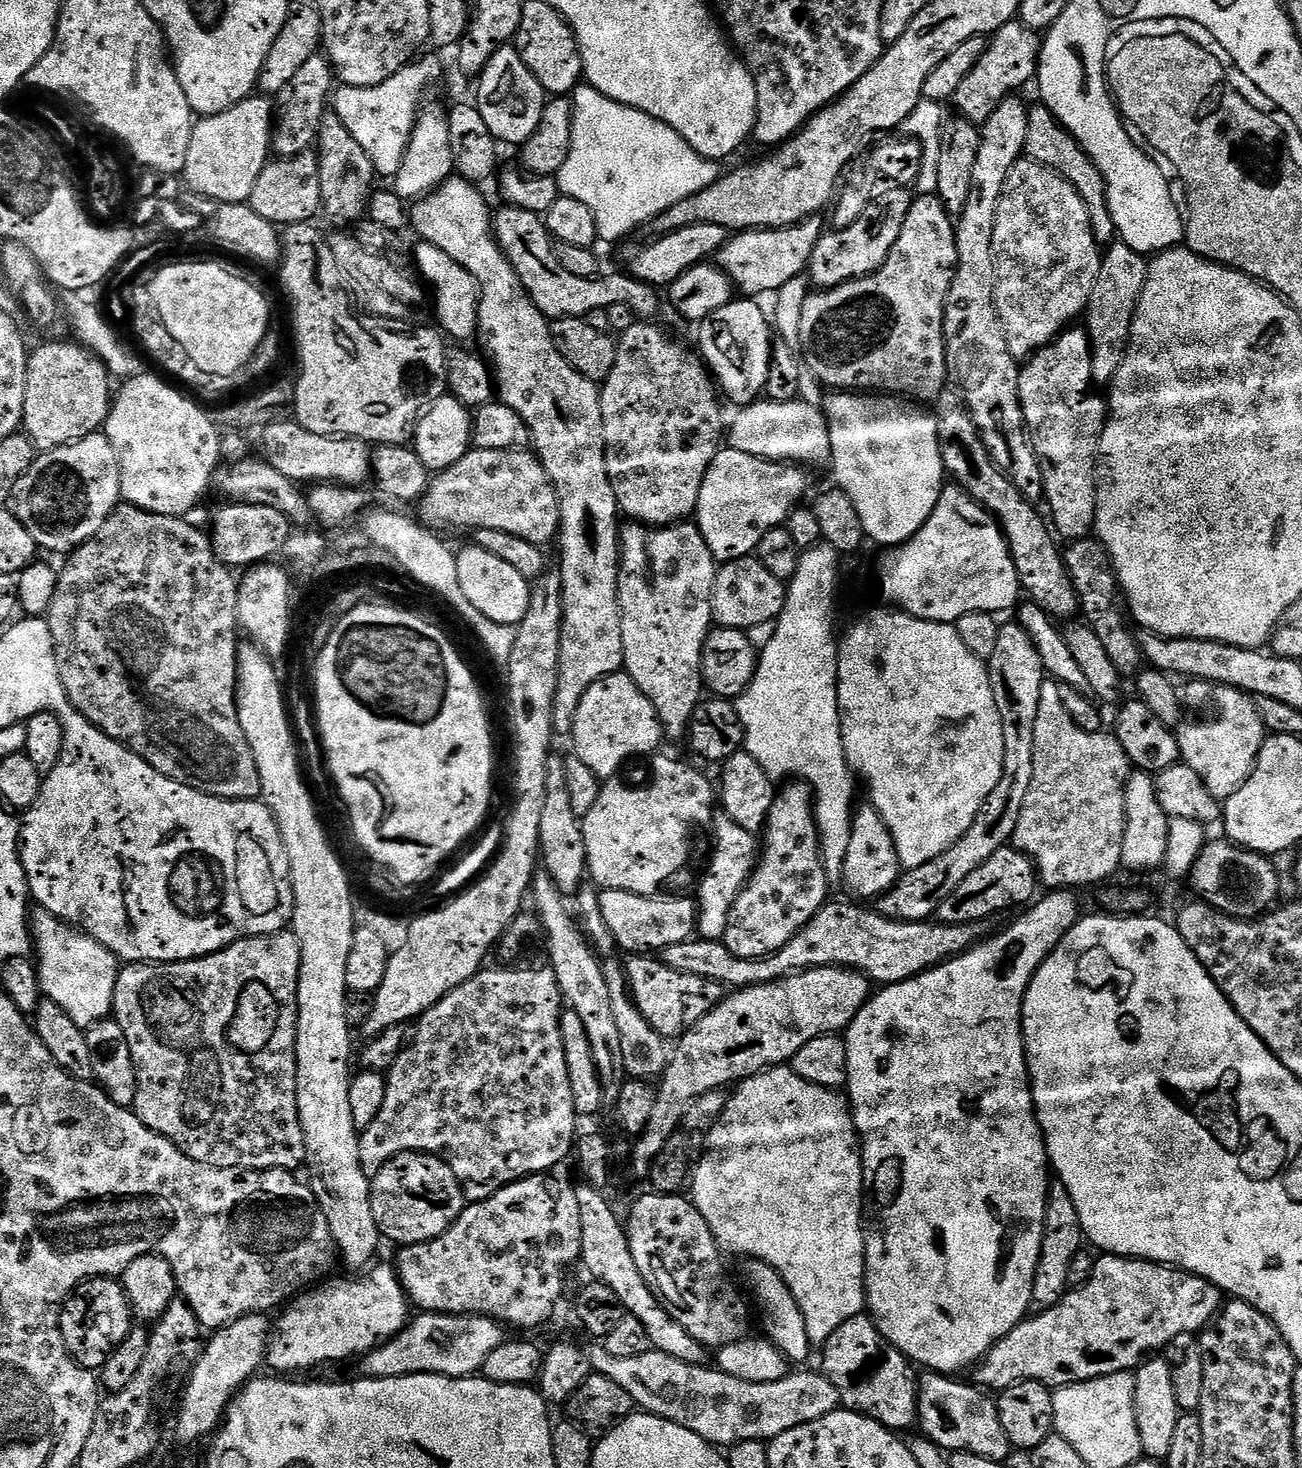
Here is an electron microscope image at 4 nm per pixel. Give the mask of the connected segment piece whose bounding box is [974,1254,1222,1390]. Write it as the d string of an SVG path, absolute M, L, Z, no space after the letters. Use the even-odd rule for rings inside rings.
M1101 1255L1097 1259L1092 1277L1084 1284L1073 1287L1064 1297L1059 1300L1054 1307L1045 1312L1036 1312L1031 1318L1025 1318L1019 1324L1014 1326L1014 1330L1010 1330L1010 1334L1003 1336L987 1354L979 1364L975 1365L976 1372L975 1383L984 1390L1003 1390L1014 1386L1020 1380L1033 1380L1039 1384L1046 1384L1049 1388L1055 1390L1064 1388L1067 1384L1081 1384L1087 1380L1096 1380L1099 1376L1109 1376L1110 1374L1118 1374L1119 1372L1132 1372L1140 1367L1145 1358L1153 1355L1152 1348L1167 1349L1169 1344L1174 1342L1174 1338L1178 1338L1182 1334L1200 1334L1204 1329L1211 1325L1216 1319L1222 1307L1222 1289L1216 1284L1212 1284L1208 1280L1203 1280L1200 1276L1195 1276L1192 1272L1185 1272L1184 1269L1167 1264L1157 1264L1154 1260L1138 1260L1131 1256L1110 1256Z

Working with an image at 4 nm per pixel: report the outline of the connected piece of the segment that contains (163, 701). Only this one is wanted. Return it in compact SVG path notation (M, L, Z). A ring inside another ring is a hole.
M127 502L121 503L116 511L109 516L108 521L96 531L96 535L91 540L80 545L67 557L68 565L65 566L64 572L62 568L62 583L58 588L58 600L64 603L64 608L68 612L72 612L69 616L61 618L57 624L51 625L52 636L56 640L56 658L60 661L60 677L62 678L62 686L68 695L68 701L72 703L82 715L89 720L96 728L102 729L110 738L114 738L118 743L124 744L134 754L138 754L150 766L154 766L154 770L158 770L158 774L162 774L171 780L182 782L186 786L190 786L194 790L204 792L208 796L220 796L224 800L255 800L260 796L260 775L258 774L258 766L254 762L254 754L250 750L250 742L246 742L246 734L242 730L242 722L238 718L238 706L236 705L236 654L238 651L238 639L236 640L236 632L241 631L238 618L238 602L240 594L240 586L233 569L224 564L216 557L216 551L212 548L212 542L207 531L199 532L192 524L187 524L187 519L178 516L163 516L162 514L154 514L147 512L141 508L134 507L133 504Z

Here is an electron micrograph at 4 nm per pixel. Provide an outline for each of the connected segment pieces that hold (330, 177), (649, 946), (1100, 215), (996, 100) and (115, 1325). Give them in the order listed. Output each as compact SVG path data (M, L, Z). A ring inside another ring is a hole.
M335 114L325 115L320 124L319 148L322 212L336 223L337 229L344 230L349 227L347 224L356 224L360 219L365 219L369 211L369 201L374 195L372 183L378 180L376 166L350 130L343 125L342 118Z
M605 888L600 892L602 916L610 926L617 949L628 954L656 954L665 948L693 939L698 928L698 904L684 896L639 896L626 890Z
M1043 106L1029 107L1028 133L1024 143L1027 159L1037 160L1048 168L1053 168L1059 176L1064 176L1078 190L1078 194L1086 202L1088 213L1092 216L1092 233L1101 245L1108 246L1113 243L1117 235L1114 218L1110 214L1108 205L1108 187L1104 184L1104 175L1094 166L1094 162L1080 144L1056 121L1056 115Z
M1013 22L1002 26L996 32L993 32L990 41L985 47L984 53L976 65L969 70L965 76L959 77L955 81L956 93L953 94L952 100L956 103L955 111L963 116L965 120L977 126L982 126L994 114L994 110L1003 100L1009 99L1013 94L1019 90L1023 84L1028 84L1037 79L1038 65L1040 63L1040 46L1042 43L1042 36L1037 29L1028 28L1025 24Z
M116 1278L85 1280L63 1301L60 1310L60 1333L68 1353L77 1364L98 1370L114 1354L114 1350L132 1333L134 1317L128 1305L124 1285Z

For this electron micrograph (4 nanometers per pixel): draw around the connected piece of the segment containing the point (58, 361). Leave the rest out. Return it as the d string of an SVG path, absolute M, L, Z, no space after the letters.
M71 342L72 344L44 344L41 348L33 347L28 357L28 381L26 382L26 402L24 403L24 423L23 431L26 433L29 440L36 445L40 452L49 452L55 448L61 448L67 444L78 442L87 436L97 435L103 429L104 421L108 418L108 410L114 399L114 384L108 381L110 369L99 356L90 348L84 347L79 342Z

